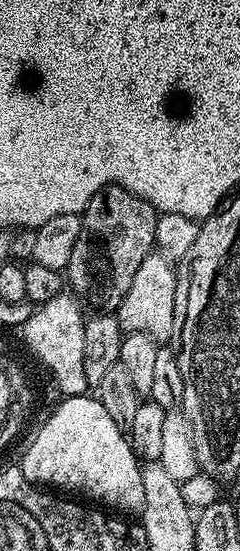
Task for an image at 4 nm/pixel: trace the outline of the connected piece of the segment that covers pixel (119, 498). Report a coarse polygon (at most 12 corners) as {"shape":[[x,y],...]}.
{"shape":[[65,397],[22,476],[120,516],[142,462],[99,398]]}

